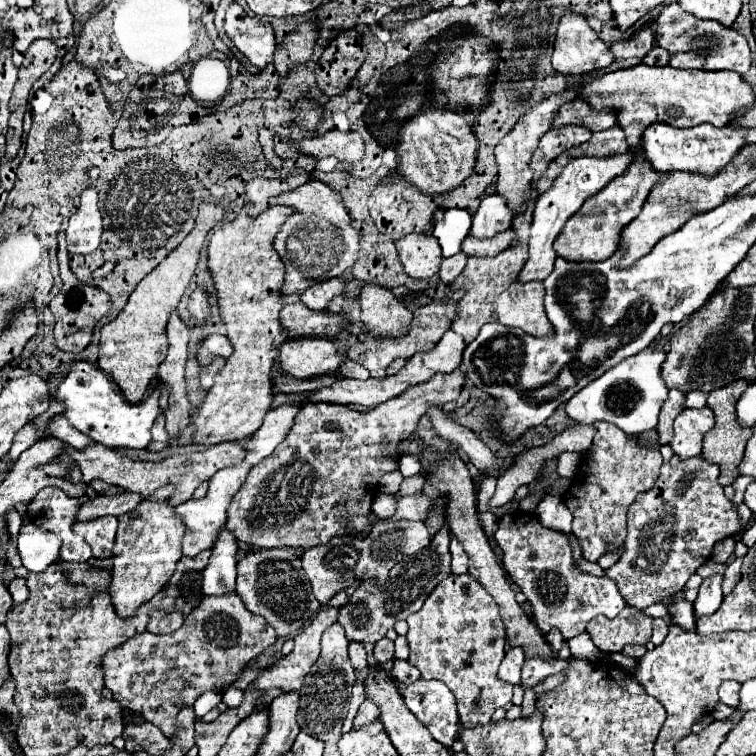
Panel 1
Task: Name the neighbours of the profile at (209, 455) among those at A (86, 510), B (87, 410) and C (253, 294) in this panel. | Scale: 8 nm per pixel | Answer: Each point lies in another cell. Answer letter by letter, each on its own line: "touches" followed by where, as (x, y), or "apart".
A: touches (134, 492)
B: touches (106, 445)
C: touches (222, 441)

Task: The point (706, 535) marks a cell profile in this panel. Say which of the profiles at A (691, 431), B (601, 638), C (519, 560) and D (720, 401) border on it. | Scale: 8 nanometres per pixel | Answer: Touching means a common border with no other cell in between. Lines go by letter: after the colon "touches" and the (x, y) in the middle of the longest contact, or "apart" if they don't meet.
A: touches (686, 458)
B: touches (635, 608)
C: touches (618, 588)
D: touches (717, 465)

